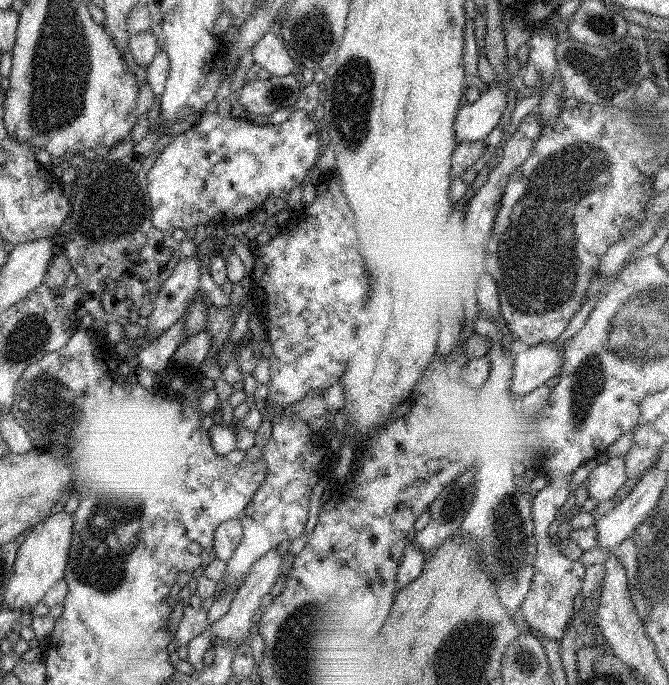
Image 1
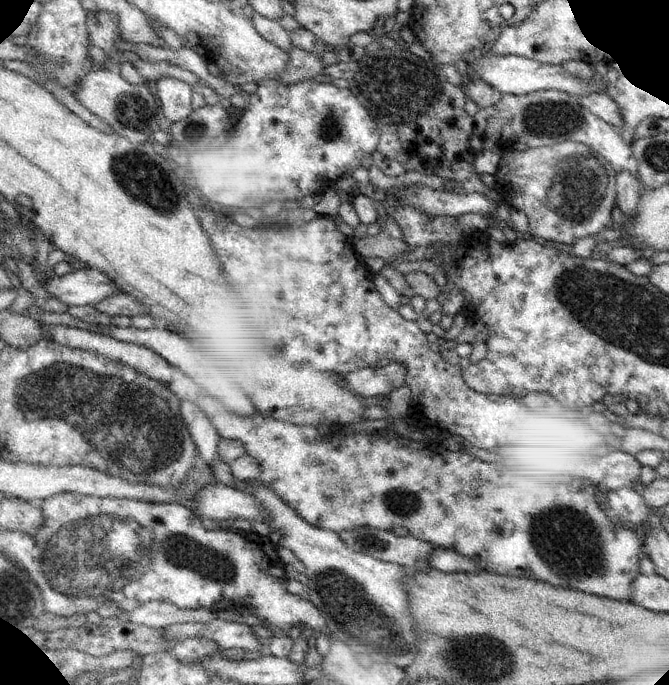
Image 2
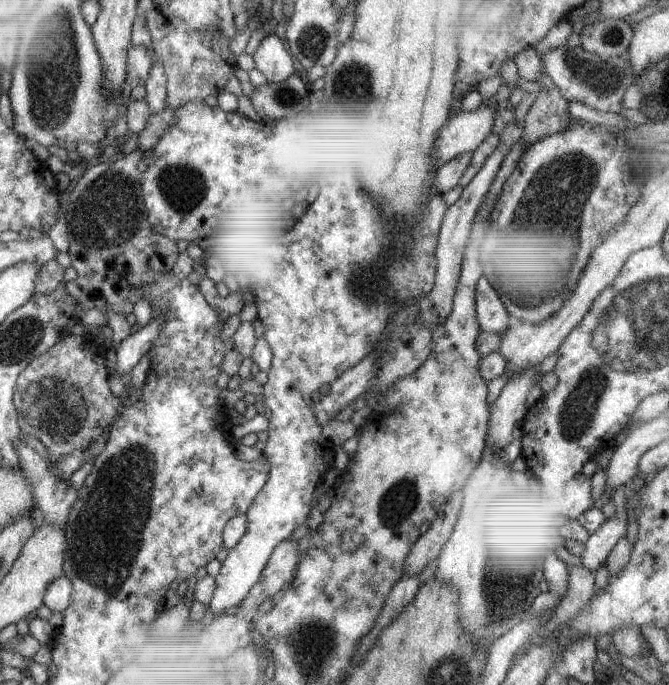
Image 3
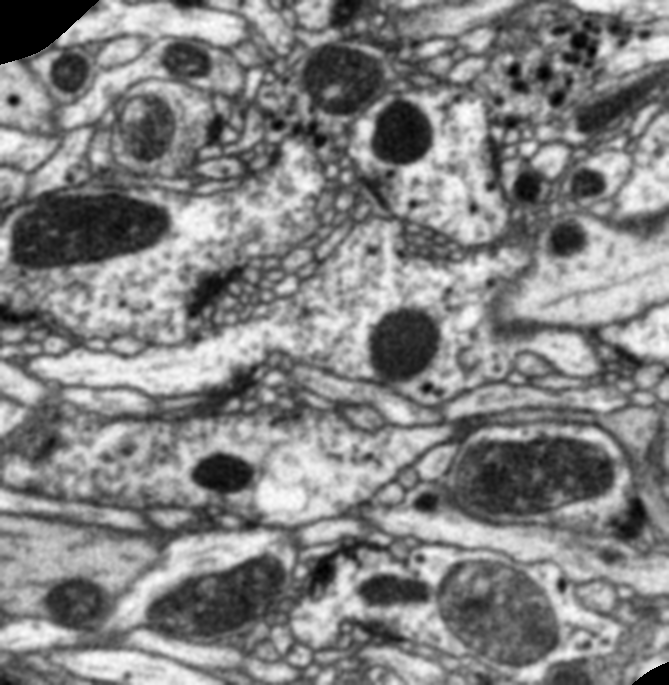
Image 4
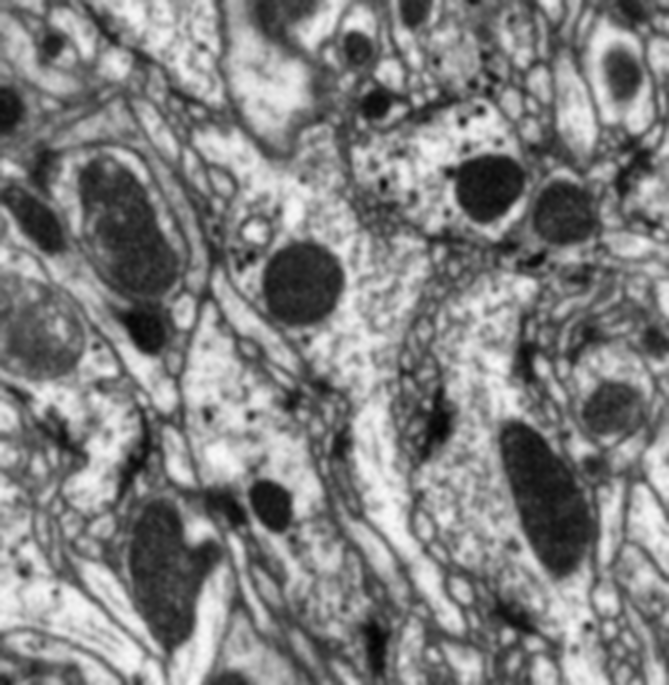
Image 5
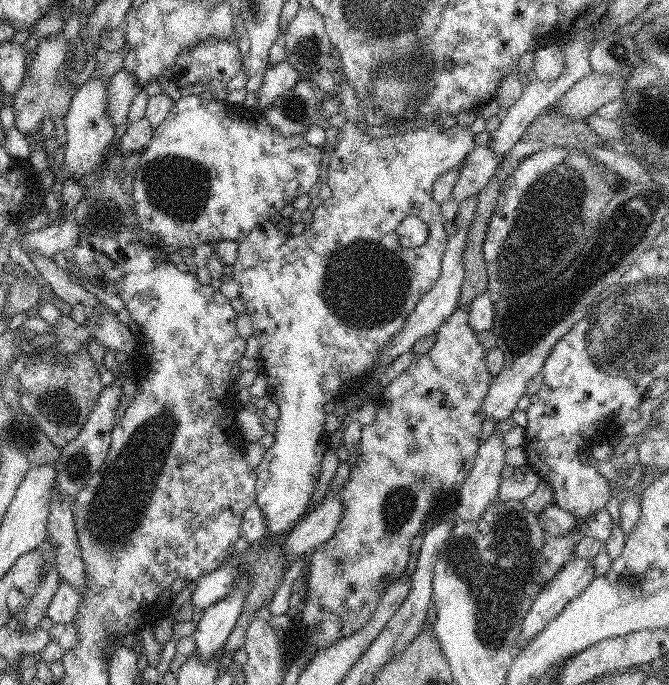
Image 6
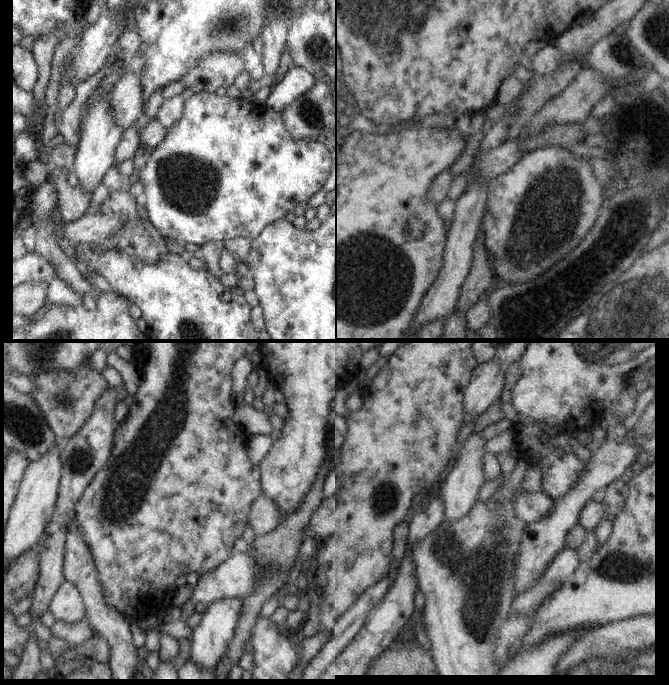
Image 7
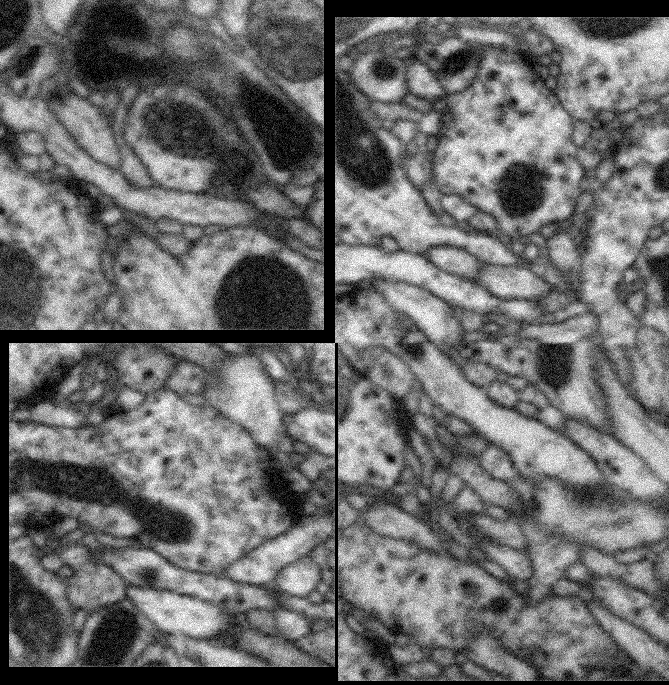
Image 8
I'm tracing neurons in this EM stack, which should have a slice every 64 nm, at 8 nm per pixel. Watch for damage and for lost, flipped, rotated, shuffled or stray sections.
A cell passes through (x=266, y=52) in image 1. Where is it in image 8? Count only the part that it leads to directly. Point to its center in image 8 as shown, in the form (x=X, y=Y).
(x=420, y=82)

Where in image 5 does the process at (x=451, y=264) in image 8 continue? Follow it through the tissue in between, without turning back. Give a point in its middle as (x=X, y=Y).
(x=538, y=80)

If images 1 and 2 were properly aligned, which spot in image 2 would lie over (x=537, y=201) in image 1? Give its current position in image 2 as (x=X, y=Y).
(x=90, y=387)

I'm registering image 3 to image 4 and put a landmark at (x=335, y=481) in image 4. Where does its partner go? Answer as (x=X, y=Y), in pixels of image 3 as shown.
(x=457, y=407)

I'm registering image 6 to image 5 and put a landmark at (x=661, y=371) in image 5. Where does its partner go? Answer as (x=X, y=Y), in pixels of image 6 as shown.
(x=7, y=371)

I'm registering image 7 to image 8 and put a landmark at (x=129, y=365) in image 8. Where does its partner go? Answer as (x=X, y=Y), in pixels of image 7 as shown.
(x=289, y=453)

